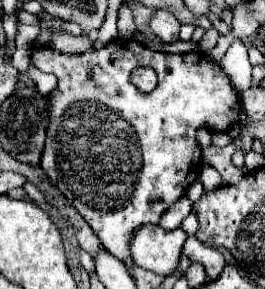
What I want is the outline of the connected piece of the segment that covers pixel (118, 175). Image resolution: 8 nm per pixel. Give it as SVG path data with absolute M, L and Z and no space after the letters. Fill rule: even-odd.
M112 40L108 42L104 48L100 50L92 50L92 52L84 52L84 54L62 54L54 48L48 46L32 46L32 56L30 56L30 66L38 68L44 74L54 74L58 78L56 88L48 94L48 106L52 106L52 114L50 114L50 124L46 130L46 142L44 142L44 152L42 152L42 162L40 168L44 170L44 174L50 178L50 182L70 200L70 204L80 212L80 216L90 224L90 228L94 230L94 234L100 238L102 246L112 252L118 260L122 260L126 266L132 266L132 260L128 258L128 240L132 236L132 232L140 226L140 224L158 224L160 216L170 208L172 202L176 202L186 188L198 180L200 172L202 172L202 152L200 146L196 142L196 130L198 128L206 128L210 132L228 132L234 124L238 124L240 120L240 92L232 86L230 78L226 76L226 72L220 68L220 64L212 62L204 52L188 52L188 54L164 54L164 52L154 52L150 48L146 48L144 44L136 42L136 40ZM88 68L92 68L92 78L86 76ZM136 68L152 68L158 76L158 86L146 94L142 90L138 90L132 82L130 82L130 74Z

